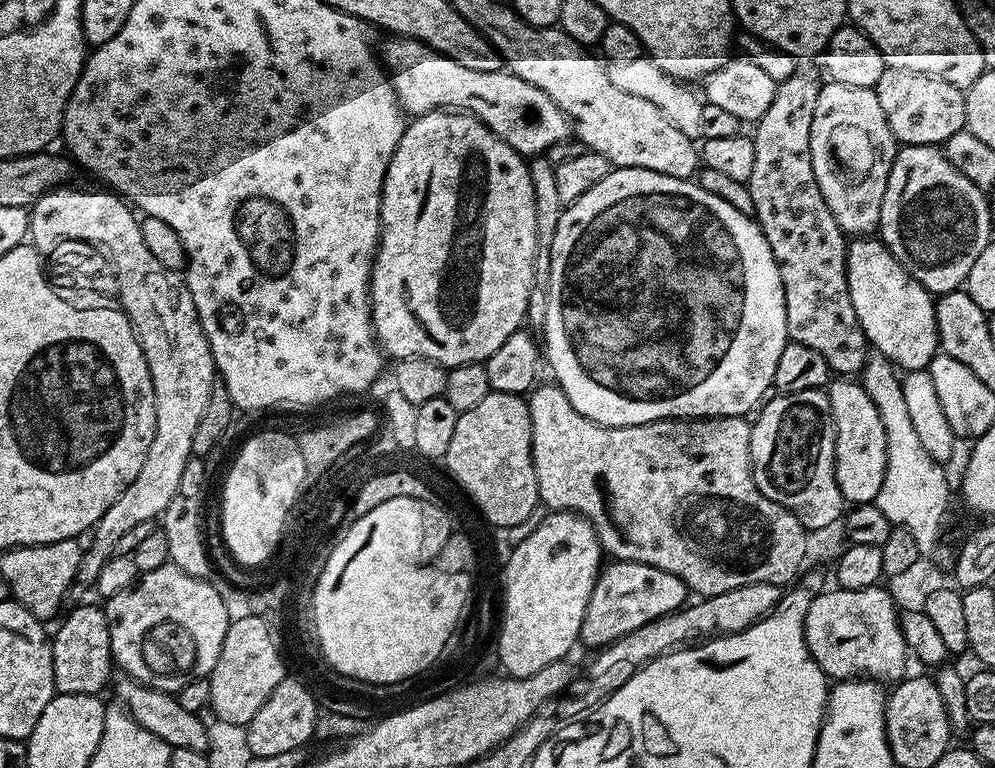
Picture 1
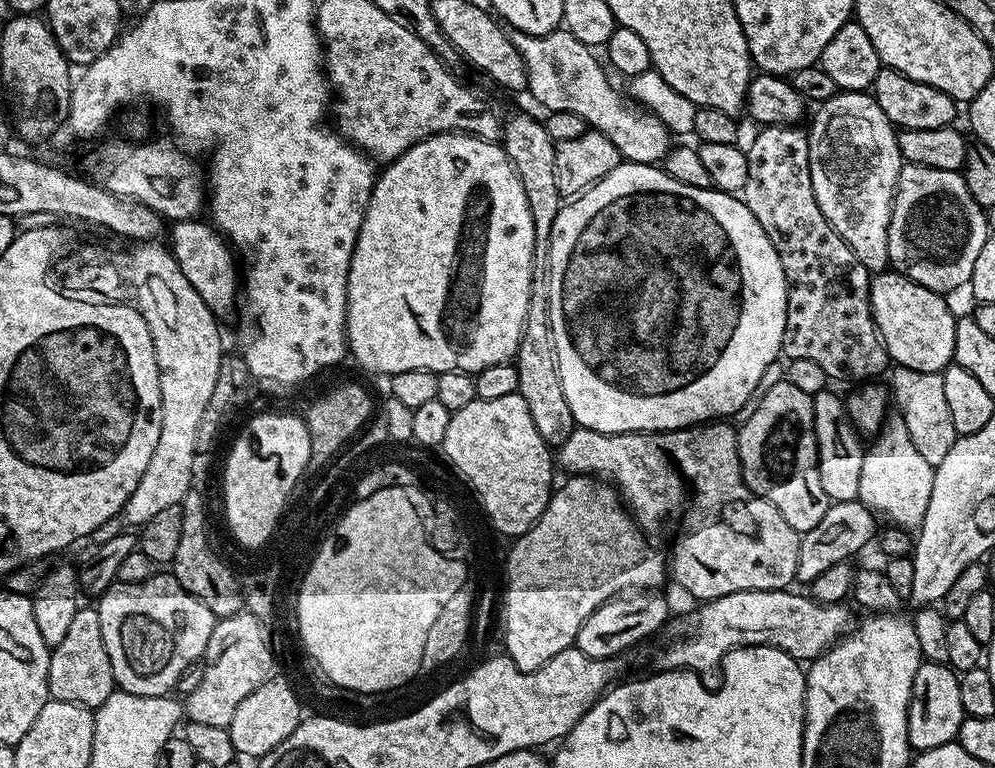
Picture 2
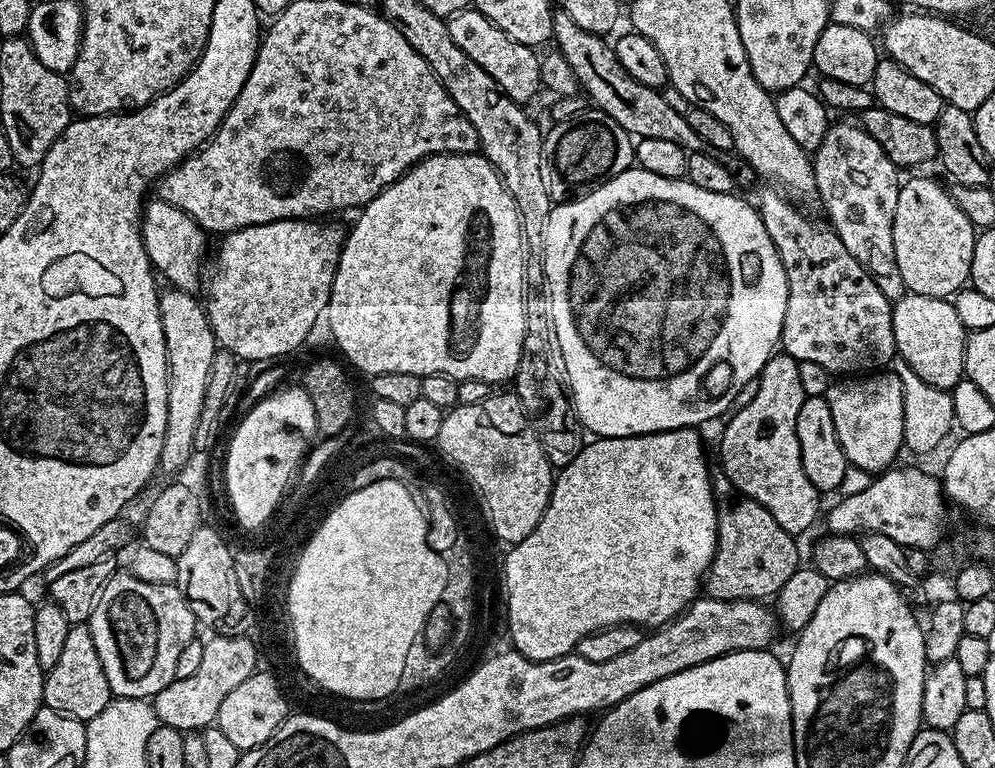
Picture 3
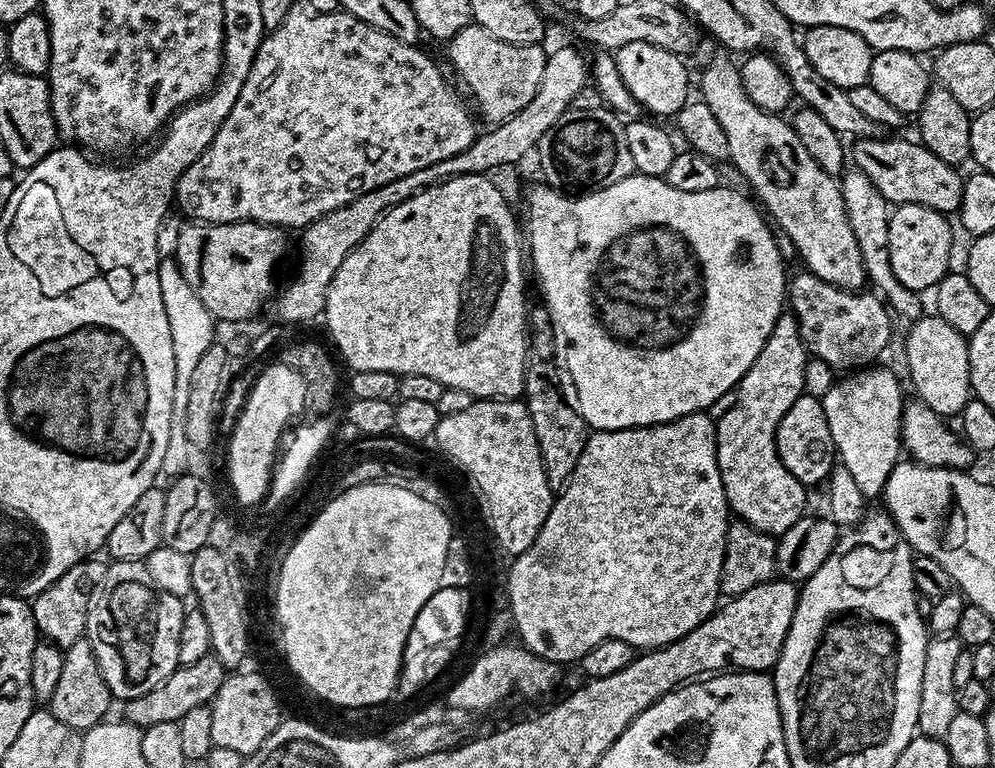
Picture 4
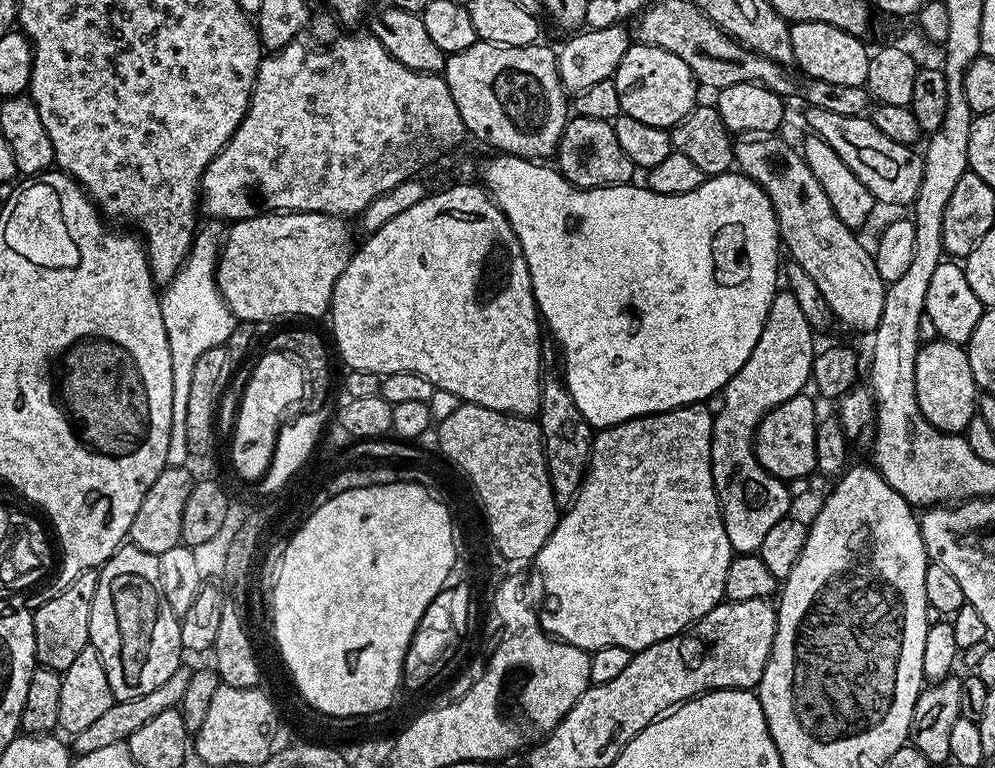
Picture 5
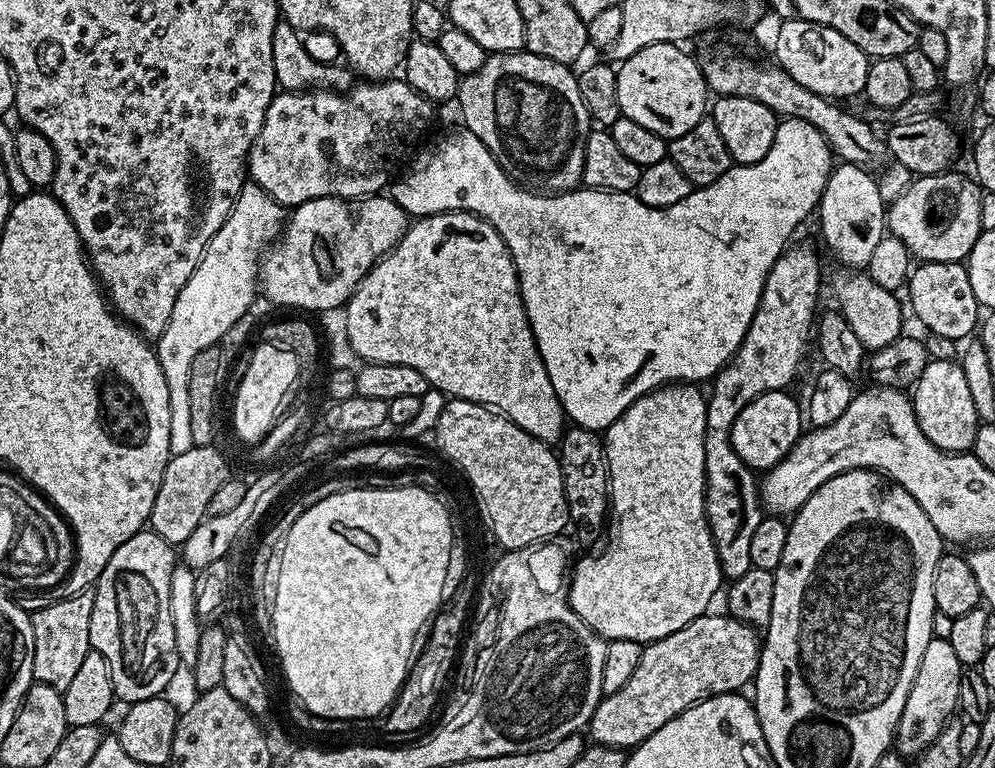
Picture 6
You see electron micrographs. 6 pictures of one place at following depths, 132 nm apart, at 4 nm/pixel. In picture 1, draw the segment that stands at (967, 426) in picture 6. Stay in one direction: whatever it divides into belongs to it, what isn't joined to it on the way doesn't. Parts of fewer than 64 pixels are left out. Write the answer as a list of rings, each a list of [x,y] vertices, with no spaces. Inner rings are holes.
[[[856,238],[849,243],[848,289],[850,302],[854,302],[854,314],[858,314],[869,345],[904,370],[927,369],[938,354],[940,343],[936,300],[933,293],[901,266],[883,240]]]

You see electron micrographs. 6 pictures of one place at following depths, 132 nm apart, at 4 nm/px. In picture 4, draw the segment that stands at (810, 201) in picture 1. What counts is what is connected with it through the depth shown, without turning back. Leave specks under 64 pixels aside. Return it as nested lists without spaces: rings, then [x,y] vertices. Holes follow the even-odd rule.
[[[800,270],[800,273],[796,277],[791,277],[790,283],[786,288],[786,296],[790,301],[790,308],[792,304],[792,309],[790,309],[791,315],[794,317],[796,329],[800,332],[800,341],[804,343],[804,347],[809,355],[809,357],[826,362],[834,370],[839,370],[841,373],[848,374],[853,370],[859,370],[866,368],[877,363],[876,360],[880,355],[882,357],[889,351],[889,344],[894,337],[894,331],[892,331],[892,323],[894,323],[893,317],[890,315],[889,309],[886,307],[883,299],[875,291],[872,290],[845,290],[843,288],[836,288],[832,284],[827,284],[822,282],[822,278],[818,278],[814,273],[807,270]]]

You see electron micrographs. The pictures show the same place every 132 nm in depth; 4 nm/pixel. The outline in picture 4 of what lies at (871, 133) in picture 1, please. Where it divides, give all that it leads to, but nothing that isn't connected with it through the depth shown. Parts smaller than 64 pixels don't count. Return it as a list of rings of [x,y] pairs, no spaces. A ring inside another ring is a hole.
[[[859,170],[843,173],[839,181],[840,193],[844,199],[844,209],[848,215],[850,226],[854,230],[854,238],[858,238],[858,250],[862,250],[862,262],[867,283],[882,297],[885,305],[890,309],[893,317],[915,322],[926,315],[926,308],[921,293],[911,292],[906,286],[898,282],[894,275],[894,266],[890,266],[890,226],[888,218],[890,205],[884,195],[877,190],[874,182],[866,178],[866,174]]]

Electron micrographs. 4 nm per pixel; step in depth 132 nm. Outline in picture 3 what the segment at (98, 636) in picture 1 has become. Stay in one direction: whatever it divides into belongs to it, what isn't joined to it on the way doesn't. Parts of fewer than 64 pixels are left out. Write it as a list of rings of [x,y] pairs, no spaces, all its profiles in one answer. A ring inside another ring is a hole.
[[[88,624],[71,625],[66,634],[66,646],[62,649],[58,662],[54,662],[54,666],[47,669],[44,677],[43,707],[54,710],[63,716],[87,722],[98,718],[98,714],[102,714],[102,710],[106,710],[106,706],[112,699],[114,697],[110,690],[110,682],[106,682],[106,670],[102,670],[102,658],[98,658],[98,650],[94,646],[94,634],[91,627]]]

